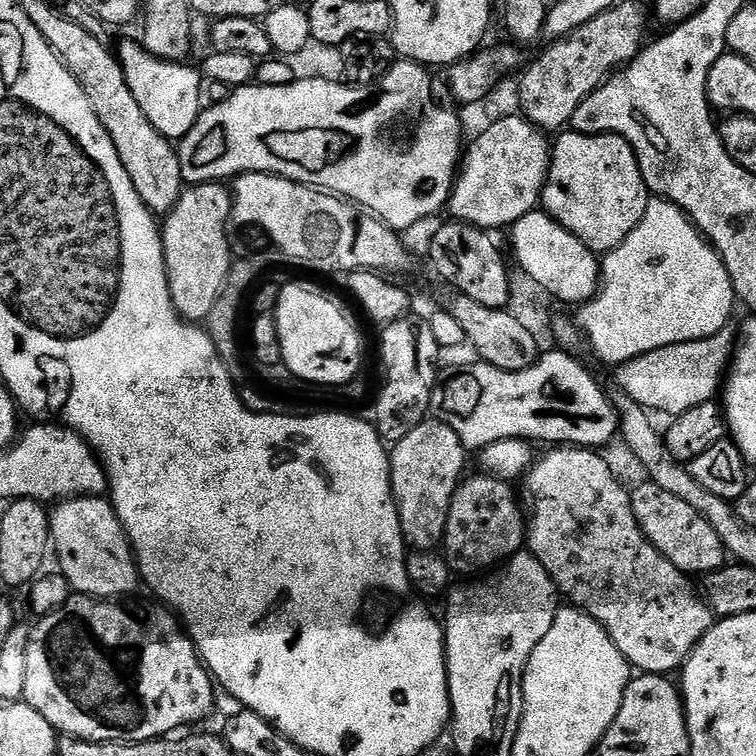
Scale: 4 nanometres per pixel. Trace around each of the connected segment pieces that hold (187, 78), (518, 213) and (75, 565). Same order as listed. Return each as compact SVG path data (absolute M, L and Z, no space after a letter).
M124 41L120 46L120 52L118 48L118 56L127 71L132 72L132 70L134 70L135 74L138 75L142 84L140 98L144 103L143 113L147 115L151 125L154 126L159 133L162 133L164 137L174 142L183 139L185 134L193 128L194 122L202 111L202 103L200 104L200 98L202 96L202 78L199 72L186 64L178 63L178 60L169 60L150 55L145 51L143 45L139 41Z
M516 115L494 122L486 134L469 143L463 153L456 173L456 183L452 185L452 194L448 197L446 205L447 211L449 213L452 211L451 219L461 224L473 224L481 230L511 229L524 215L537 211L551 161L552 149L549 137L539 128L535 128L529 120Z
M78 496L51 509L51 547L60 559L59 571L73 593L93 598L128 596L141 583L132 546L111 503L98 496Z

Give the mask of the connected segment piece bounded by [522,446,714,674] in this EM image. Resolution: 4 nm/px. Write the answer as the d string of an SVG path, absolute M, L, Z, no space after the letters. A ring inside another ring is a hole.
M556 446L544 457L537 459L532 467L528 469L523 477L524 492L522 488L522 500L526 505L527 511L530 513L530 519L526 524L526 548L532 555L538 558L538 562L542 562L542 566L546 566L546 570L550 574L550 578L556 583L559 595L571 607L578 608L586 613L590 618L594 618L606 630L606 634L610 634L610 638L614 642L614 646L618 646L618 650L628 660L629 665L633 669L639 670L644 674L672 674L677 670L683 669L684 661L688 659L688 655L700 645L700 639L704 637L712 628L714 623L714 613L708 606L708 601L703 595L691 584L689 573L678 570L678 566L674 566L674 562L670 562L662 555L661 552L644 536L640 524L636 521L636 515L632 509L632 497L629 489L623 488L618 481L612 477L612 468L606 461L600 457L601 453L596 450L589 450L579 446Z

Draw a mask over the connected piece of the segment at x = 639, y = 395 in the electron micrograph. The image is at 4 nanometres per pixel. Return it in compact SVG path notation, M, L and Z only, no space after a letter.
M726 327L710 338L662 346L662 350L650 350L619 365L615 369L616 384L623 395L634 398L634 402L643 408L653 413L665 412L668 418L675 418L686 410L694 410L694 406L702 406L717 399L732 359L733 343L733 329Z

